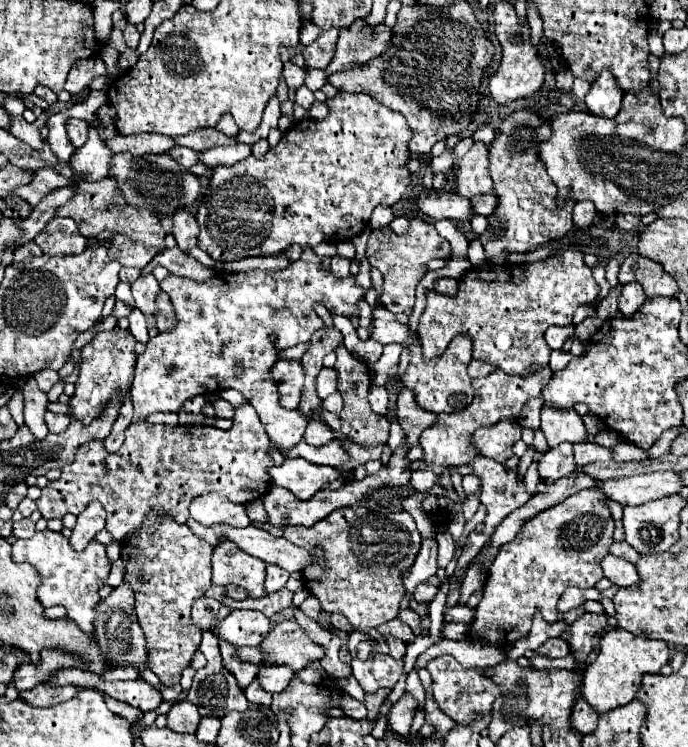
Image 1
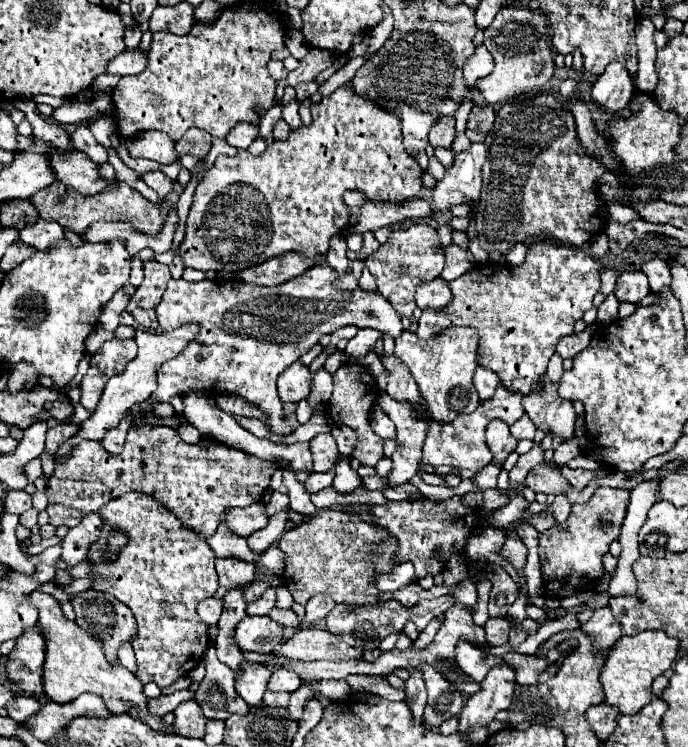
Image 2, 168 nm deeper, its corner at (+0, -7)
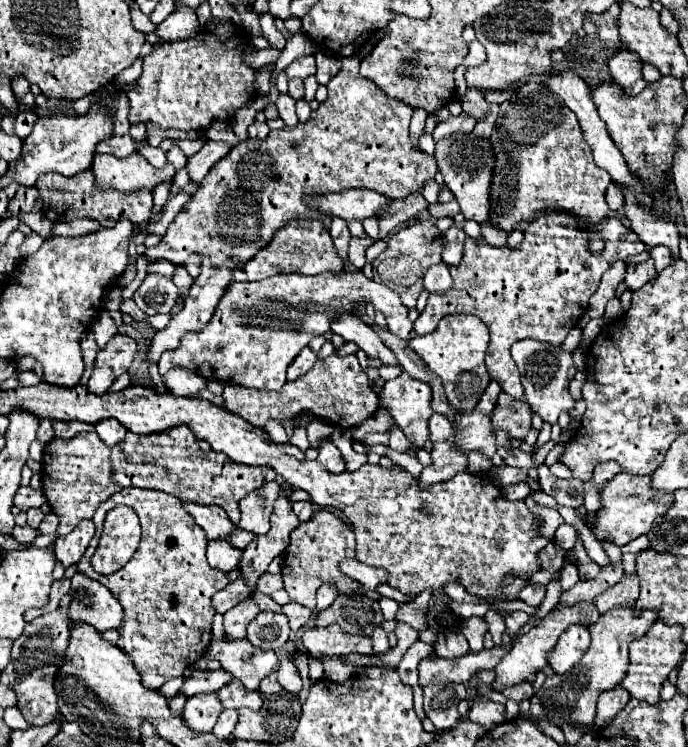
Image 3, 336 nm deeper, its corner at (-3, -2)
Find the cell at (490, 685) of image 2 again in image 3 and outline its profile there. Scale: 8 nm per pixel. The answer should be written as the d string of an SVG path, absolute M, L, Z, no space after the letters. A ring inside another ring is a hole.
M582 601L574 607L556 607L550 615L546 615L542 619L540 625L536 625L530 633L526 633L524 637L520 637L520 641L516 641L516 645L512 647L512 651L496 665L494 673L496 679L490 685L494 691L502 691L506 687L514 687L518 683L522 683L524 679L528 679L530 675L538 673L540 669L544 669L548 665L548 653L554 649L556 639L560 637L560 633L564 633L570 625L584 625L590 627L592 623L596 623L596 619L600 617L600 613L596 611L596 607L592 607L592 601Z

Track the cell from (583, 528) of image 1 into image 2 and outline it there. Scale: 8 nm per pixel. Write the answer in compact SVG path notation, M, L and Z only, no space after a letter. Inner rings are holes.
M597 488L597 492L591 496L589 502L573 506L567 520L567 530L557 526L555 530L541 534L539 554L541 554L541 564L543 564L541 566L543 586L547 590L551 588L551 596L565 598L569 594L577 594L581 592L583 586L597 582L605 574L601 558L603 554L609 552L611 542L619 538L627 504L629 504L629 490ZM555 576L565 576L565 584L557 580Z

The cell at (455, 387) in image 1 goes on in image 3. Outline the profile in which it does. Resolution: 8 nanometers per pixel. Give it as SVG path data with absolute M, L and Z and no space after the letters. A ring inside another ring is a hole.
M446 315L438 327L428 335L416 335L408 341L408 347L420 355L424 365L434 371L444 385L448 403L458 411L476 409L490 375L484 365L484 355L488 347L488 327L474 315Z

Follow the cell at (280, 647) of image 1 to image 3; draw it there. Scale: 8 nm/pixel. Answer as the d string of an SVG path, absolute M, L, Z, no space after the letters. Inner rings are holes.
M312 627L302 635L302 645L310 657L330 655L340 657L348 653L372 655L372 641L362 635L348 635L340 627Z

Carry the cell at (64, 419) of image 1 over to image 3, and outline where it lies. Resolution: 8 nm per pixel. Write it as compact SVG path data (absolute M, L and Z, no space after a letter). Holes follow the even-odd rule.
M52 421L52 427L54 427L56 437L60 437L60 439L70 439L72 435L76 435L80 431L92 431L94 429L94 425L90 425L90 423L76 423L76 421L72 421L72 423Z

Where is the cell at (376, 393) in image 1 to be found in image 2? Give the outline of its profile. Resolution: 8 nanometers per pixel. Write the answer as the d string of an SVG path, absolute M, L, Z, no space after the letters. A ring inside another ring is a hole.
M379 406L373 408L373 414L371 414L371 426L373 426L375 434L379 434L383 440L395 440L395 428L393 428L393 422L389 420L389 416L385 416L385 412L381 412Z

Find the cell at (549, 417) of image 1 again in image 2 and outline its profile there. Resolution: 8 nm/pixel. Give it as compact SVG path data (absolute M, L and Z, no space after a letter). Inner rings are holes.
M541 374L537 388L523 398L525 414L531 422L543 430L551 432L553 436L563 436L565 440L573 438L575 430L575 410L571 400L565 400L557 394L557 384Z

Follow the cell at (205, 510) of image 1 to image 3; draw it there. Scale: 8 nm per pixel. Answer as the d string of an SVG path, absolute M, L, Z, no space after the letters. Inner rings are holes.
M276 481L264 483L258 491L244 497L240 501L240 523L238 527L256 535L270 531L270 515L274 511L274 503L280 495L280 485Z

